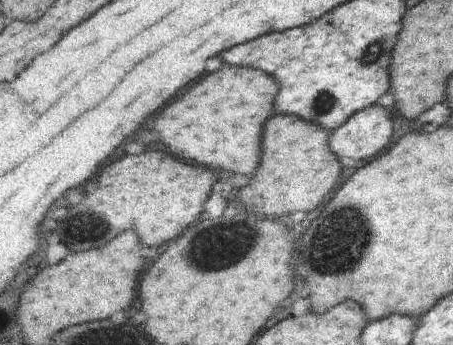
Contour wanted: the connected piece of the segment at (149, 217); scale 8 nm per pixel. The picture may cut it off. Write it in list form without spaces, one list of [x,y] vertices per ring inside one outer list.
[[[162,151],[126,155],[102,169],[98,191],[86,195],[86,205],[68,207],[68,215],[56,225],[56,235],[74,253],[104,247],[124,231],[134,231],[148,247],[160,247],[196,223],[216,181],[214,171],[182,163]]]

